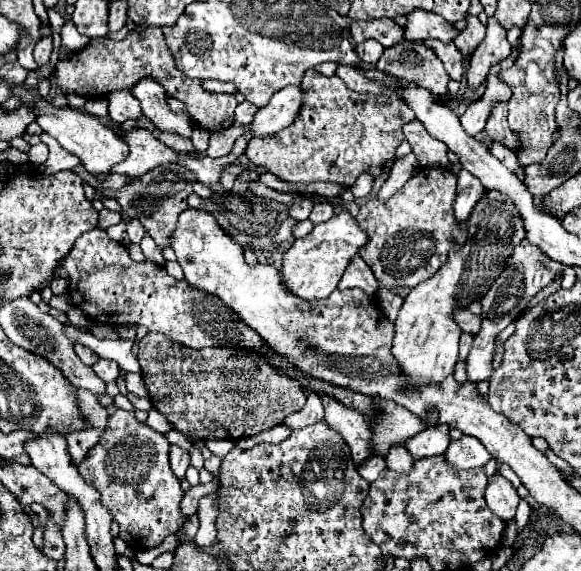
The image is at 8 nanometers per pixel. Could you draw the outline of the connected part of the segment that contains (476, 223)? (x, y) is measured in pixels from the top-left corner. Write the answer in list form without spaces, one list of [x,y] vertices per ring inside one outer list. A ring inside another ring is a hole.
[[[486,191],[486,195],[476,203],[470,213],[468,233],[464,249],[450,253],[448,265],[408,293],[394,321],[396,333],[392,341],[392,355],[406,377],[404,389],[420,389],[430,383],[440,385],[454,373],[462,329],[452,319],[452,311],[456,307],[468,307],[476,297],[482,297],[490,289],[506,267],[506,259],[512,255],[512,249],[526,235],[514,205],[506,205],[504,197],[496,191]]]

